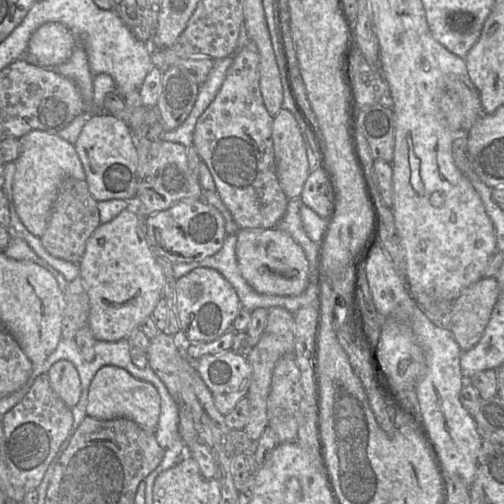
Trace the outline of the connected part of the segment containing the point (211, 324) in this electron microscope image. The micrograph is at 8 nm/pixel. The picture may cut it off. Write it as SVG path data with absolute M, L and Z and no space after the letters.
M199 267L175 284L175 307L180 331L188 342L212 342L229 330L242 308L233 286L215 269Z

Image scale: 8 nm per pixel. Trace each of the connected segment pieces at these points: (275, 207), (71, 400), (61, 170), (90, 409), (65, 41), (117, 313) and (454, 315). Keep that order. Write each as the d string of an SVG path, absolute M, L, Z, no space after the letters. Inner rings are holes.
M249 41L234 56L222 86L198 118L193 133L193 145L209 168L215 190L240 229L275 228L289 201L277 177L273 117L263 103L259 64L258 49Z
M60 360L50 367L47 375L53 391L68 407L74 407L81 396L81 381L74 364Z
M32 130L20 141L20 156L13 183L13 198L17 214L27 230L37 237L44 234L60 184L67 177L85 180L86 174L75 145L58 134Z
M105 365L101 367L91 381L88 392L86 413L101 420L128 418L143 429L154 433L161 411L161 399L155 386L149 382L134 378L123 368Z
M48 22L32 34L25 60L41 67L56 67L71 57L78 44L78 36L68 27Z
M128 207L110 222L101 224L86 243L85 253L78 264L79 277L89 296L88 325L96 340L129 339L164 298L163 269L147 243L143 218Z
M482 277L453 302L449 330L462 351L479 342L500 294L496 277Z

